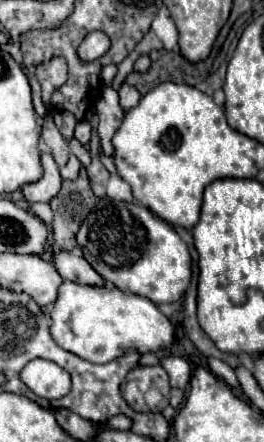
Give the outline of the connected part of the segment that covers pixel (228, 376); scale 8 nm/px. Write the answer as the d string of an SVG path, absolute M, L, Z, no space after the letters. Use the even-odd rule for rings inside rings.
M209 358L209 366L211 366L211 370L213 370L219 378L223 378L229 386L239 388L239 380L237 380L237 376L235 376L235 372L233 372L231 366L227 366L225 362L221 362L221 360L217 360L217 358Z

